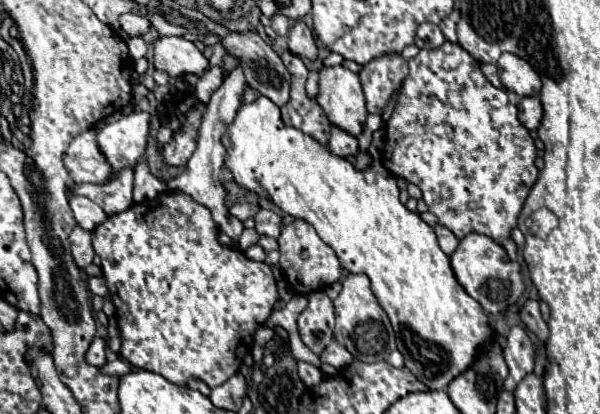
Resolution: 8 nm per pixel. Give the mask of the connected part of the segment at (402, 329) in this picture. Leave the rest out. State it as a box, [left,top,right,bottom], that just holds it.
[222,95,492,389]

